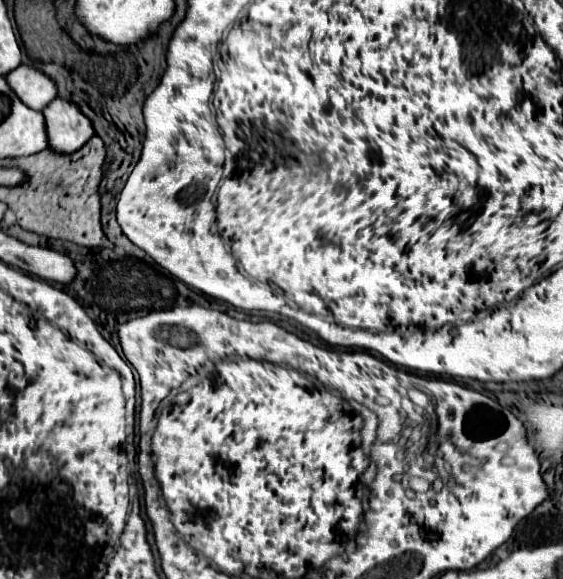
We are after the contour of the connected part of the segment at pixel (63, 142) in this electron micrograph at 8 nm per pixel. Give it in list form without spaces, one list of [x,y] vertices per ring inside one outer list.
[[[56,97],[42,113],[48,127],[48,143],[60,153],[74,153],[94,137],[92,123],[76,103]]]

